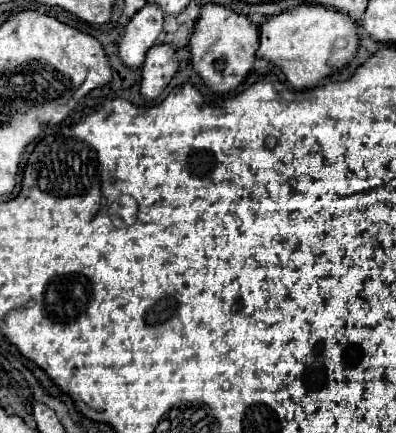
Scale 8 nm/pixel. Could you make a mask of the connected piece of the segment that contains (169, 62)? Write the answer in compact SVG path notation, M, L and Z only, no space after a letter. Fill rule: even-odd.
M172 44L152 46L142 66L142 86L140 86L142 96L148 100L158 98L174 78L176 70L178 70L176 48Z

